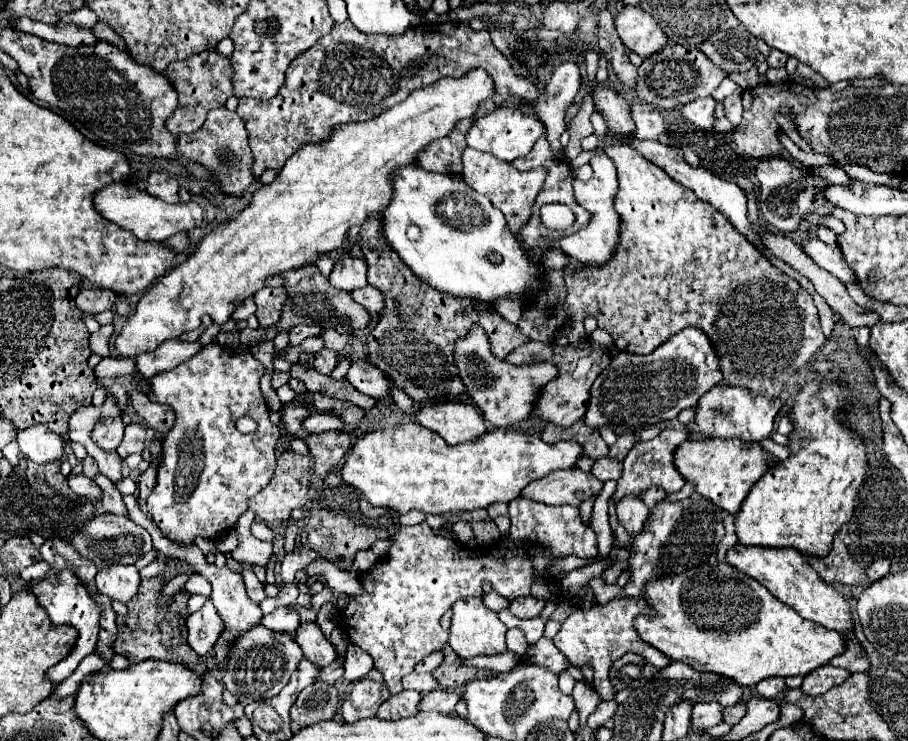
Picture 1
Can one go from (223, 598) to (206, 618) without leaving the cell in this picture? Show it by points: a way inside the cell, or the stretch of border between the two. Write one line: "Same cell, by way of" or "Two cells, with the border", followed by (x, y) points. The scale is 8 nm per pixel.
Two cells, with the border (209, 599), (211, 599), (211, 603), (213, 603), (223, 622), (222, 633), (216, 640), (214, 648)

